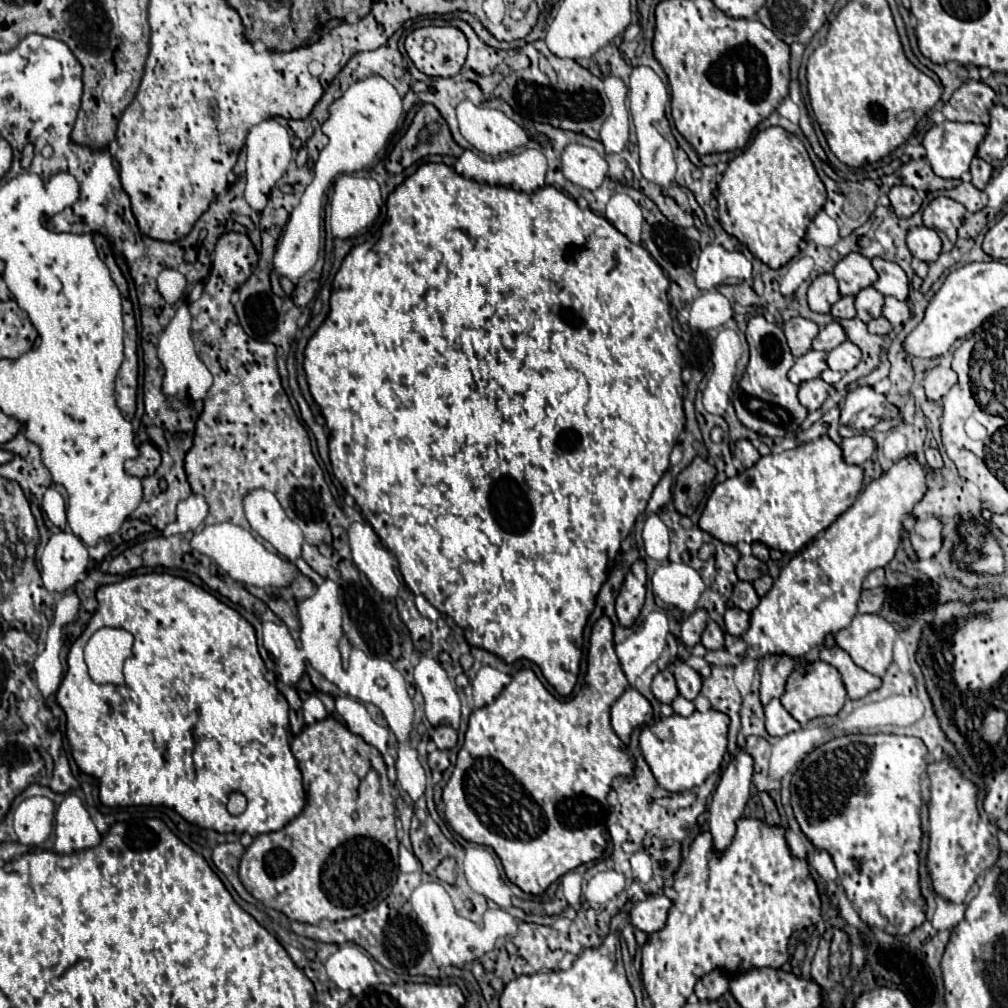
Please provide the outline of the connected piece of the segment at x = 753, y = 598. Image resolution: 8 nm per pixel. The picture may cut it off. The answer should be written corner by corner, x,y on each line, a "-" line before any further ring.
738,581
734,585
734,593
732,593
732,603
744,611
752,611
758,603
760,603
760,597
756,595
752,583
746,583
746,581

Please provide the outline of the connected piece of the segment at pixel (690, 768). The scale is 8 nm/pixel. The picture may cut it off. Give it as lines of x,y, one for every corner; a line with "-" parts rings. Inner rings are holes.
710,709
706,713
694,711
690,717
674,713
672,717
664,717
654,725
642,727
640,749
658,785
672,793
702,785
706,777
710,777
722,763
722,757
726,753
728,723
728,715

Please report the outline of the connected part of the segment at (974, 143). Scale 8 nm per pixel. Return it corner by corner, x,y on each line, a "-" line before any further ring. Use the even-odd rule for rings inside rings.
944,121
928,129
922,145
938,177
960,179
970,169
970,161
984,135
986,125

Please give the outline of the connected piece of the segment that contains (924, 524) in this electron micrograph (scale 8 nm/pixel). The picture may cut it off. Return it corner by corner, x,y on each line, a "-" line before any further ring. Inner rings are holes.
936,517
916,521
916,525
908,531
912,549
918,559
930,559
934,553
938,553
942,545
942,525

